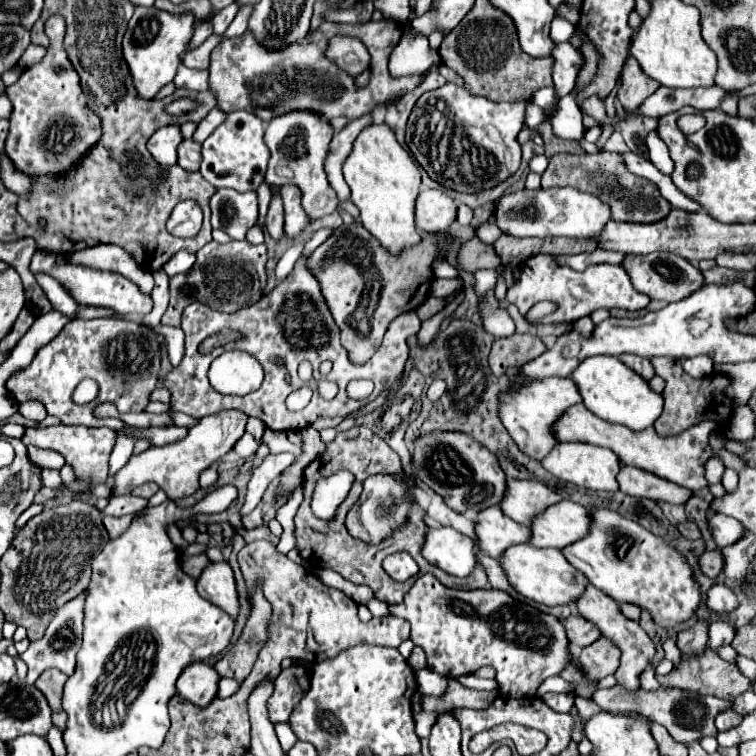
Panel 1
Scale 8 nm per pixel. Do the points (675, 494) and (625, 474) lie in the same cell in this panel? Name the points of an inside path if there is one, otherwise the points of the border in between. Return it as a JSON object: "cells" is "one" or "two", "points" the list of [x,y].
{"cells":"one","points":[[626,473]]}

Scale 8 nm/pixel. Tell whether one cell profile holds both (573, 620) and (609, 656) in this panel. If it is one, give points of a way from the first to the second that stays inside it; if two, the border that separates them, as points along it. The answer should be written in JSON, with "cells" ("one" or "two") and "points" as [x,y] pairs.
{"cells":"two","points":[[576,655],[579,654],[579,652],[582,649],[584,649],[584,647],[592,645],[594,641],[598,641],[598,639],[600,639],[601,636]]}

